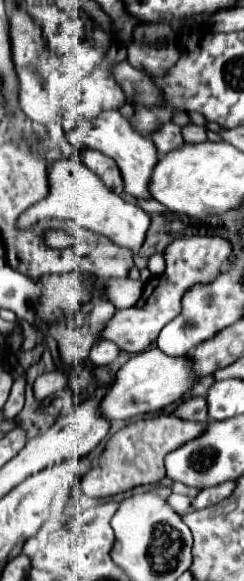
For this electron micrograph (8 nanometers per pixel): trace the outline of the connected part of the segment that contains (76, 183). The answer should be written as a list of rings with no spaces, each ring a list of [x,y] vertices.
[[[59,159],[49,165],[49,193],[43,201],[35,203],[29,211],[21,215],[19,227],[25,229],[45,217],[73,219],[79,227],[89,229],[93,233],[101,233],[113,243],[127,247],[135,253],[139,251],[141,241],[145,241],[145,233],[149,229],[149,215],[137,203],[107,189],[99,181],[99,177],[91,169],[81,165],[77,159]]]

